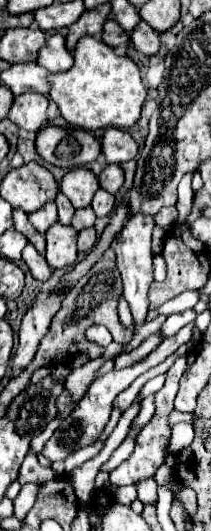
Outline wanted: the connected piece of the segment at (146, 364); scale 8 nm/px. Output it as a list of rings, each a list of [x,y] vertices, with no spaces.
[[[185,325],[185,327],[181,327],[181,331],[179,331],[177,335],[165,339],[165,341],[159,345],[159,353],[149,353],[147,359],[135,363],[133,367],[127,367],[127,369],[123,369],[123,371],[105,373],[105,375],[99,377],[97,381],[93,381],[91,387],[89,387],[89,391],[87,391],[87,395],[79,401],[77,409],[71,413],[71,417],[67,417],[67,419],[59,425],[59,429],[57,429],[57,431],[53,433],[53,437],[45,443],[45,447],[43,447],[41,453],[43,453],[47,459],[61,461],[61,459],[65,459],[67,455],[75,453],[77,449],[95,443],[95,441],[99,439],[99,435],[103,433],[107,421],[109,421],[109,415],[111,415],[111,409],[113,409],[113,399],[115,399],[123,389],[127,389],[127,387],[129,387],[141,373],[145,373],[149,367],[155,367],[157,363],[165,361],[169,355],[173,355],[181,345],[189,343],[189,341],[191,341],[191,335],[193,335],[193,325]]]

